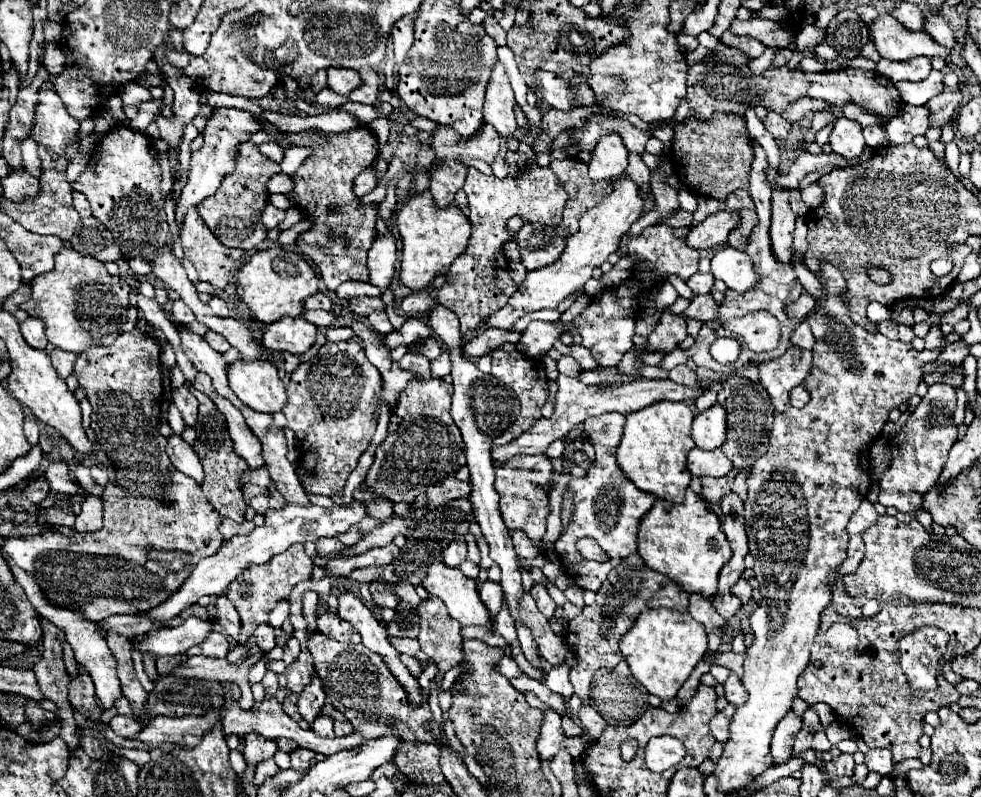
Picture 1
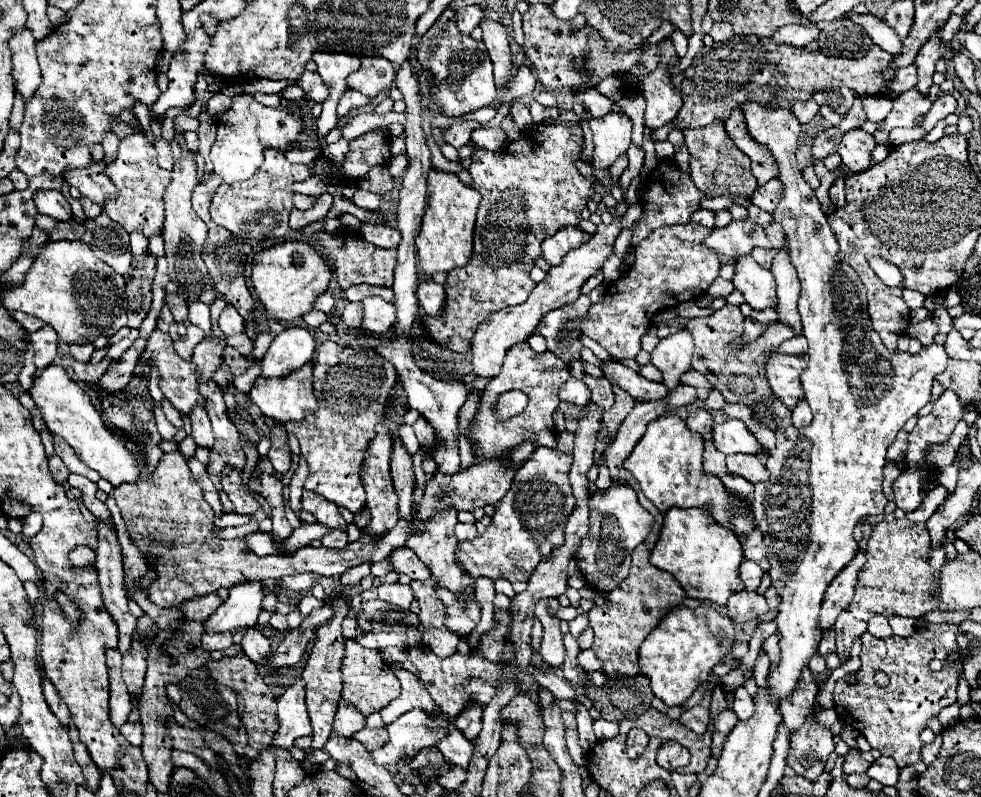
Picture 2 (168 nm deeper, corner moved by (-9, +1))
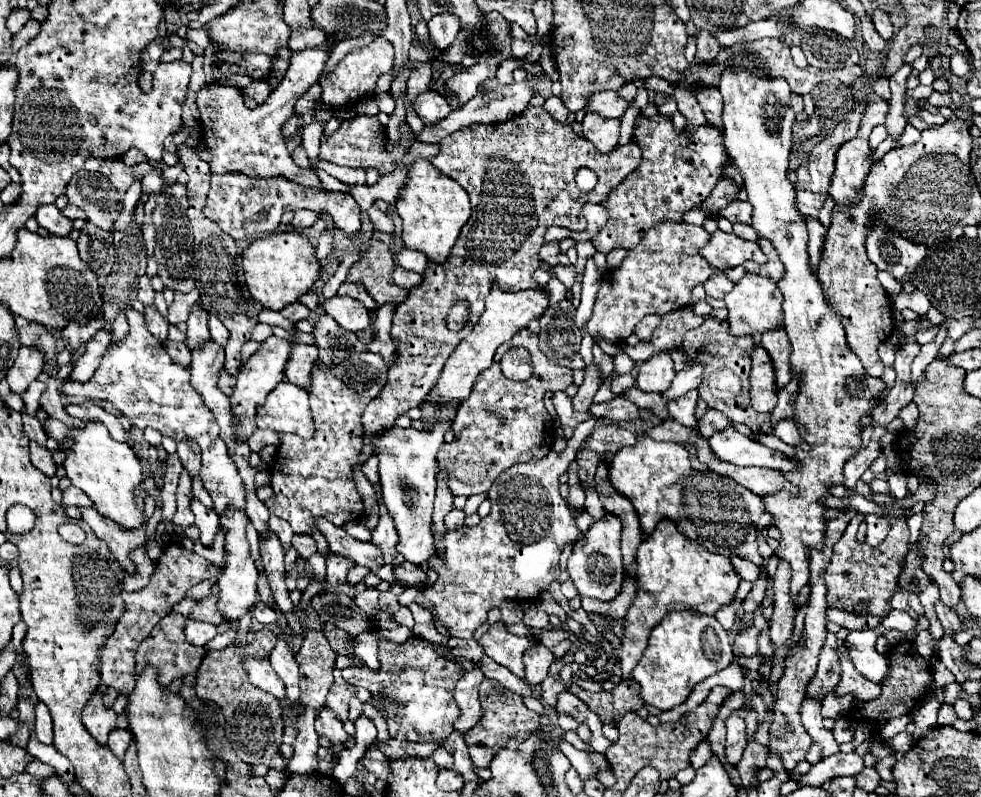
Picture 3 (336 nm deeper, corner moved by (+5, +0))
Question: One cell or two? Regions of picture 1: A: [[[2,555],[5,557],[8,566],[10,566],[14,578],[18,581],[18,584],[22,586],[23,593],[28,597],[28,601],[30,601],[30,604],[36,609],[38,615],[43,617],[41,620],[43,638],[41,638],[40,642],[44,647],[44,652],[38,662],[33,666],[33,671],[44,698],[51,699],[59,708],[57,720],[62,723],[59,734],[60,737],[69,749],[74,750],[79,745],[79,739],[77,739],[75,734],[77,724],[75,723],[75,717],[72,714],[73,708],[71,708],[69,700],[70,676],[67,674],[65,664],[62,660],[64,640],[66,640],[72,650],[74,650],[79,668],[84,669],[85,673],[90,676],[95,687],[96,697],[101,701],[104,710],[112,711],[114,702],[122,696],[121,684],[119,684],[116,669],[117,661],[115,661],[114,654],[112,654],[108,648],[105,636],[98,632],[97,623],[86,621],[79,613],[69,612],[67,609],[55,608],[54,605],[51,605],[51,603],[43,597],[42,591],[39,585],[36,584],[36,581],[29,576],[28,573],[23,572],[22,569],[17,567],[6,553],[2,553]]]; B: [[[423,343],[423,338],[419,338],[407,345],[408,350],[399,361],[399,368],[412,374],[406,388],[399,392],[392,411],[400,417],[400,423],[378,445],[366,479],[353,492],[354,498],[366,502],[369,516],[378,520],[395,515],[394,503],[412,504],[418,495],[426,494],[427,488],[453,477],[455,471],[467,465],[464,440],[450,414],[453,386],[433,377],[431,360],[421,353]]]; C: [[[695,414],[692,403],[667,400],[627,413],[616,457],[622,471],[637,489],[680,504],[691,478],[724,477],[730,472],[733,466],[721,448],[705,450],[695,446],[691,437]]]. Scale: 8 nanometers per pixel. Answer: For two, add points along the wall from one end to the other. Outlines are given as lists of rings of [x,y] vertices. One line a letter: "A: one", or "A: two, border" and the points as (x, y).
A: two, border (43, 618), (52, 621), (64, 633), (65, 639)
B: two, border (361, 486), (376, 495), (382, 496), (392, 504)
C: two, border (694, 445), (686, 455), (686, 467), (691, 477)

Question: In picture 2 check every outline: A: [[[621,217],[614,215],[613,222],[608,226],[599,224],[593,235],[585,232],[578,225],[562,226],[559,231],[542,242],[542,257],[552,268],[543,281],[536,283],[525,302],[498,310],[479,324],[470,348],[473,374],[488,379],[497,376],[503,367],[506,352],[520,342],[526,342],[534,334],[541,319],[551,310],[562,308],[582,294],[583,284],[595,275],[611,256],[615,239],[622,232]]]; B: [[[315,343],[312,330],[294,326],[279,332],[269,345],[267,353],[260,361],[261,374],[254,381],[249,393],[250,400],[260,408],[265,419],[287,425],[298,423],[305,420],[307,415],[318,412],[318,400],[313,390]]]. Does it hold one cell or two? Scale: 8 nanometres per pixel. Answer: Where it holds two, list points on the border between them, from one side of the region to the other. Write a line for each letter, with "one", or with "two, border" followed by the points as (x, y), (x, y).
A: two, border (592, 235), (589, 241), (571, 249), (559, 263), (552, 267)
B: two, border (312, 362), (305, 363), (284, 378), (264, 378), (260, 376)

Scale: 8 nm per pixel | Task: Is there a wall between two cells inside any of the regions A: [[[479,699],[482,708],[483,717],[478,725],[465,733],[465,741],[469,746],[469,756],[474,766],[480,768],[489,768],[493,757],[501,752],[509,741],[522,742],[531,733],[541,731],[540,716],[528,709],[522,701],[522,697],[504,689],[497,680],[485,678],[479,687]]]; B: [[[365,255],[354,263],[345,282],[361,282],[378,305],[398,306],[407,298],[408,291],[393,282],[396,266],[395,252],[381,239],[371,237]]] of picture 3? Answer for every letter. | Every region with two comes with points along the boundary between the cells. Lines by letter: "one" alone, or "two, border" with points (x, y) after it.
A: one
B: one

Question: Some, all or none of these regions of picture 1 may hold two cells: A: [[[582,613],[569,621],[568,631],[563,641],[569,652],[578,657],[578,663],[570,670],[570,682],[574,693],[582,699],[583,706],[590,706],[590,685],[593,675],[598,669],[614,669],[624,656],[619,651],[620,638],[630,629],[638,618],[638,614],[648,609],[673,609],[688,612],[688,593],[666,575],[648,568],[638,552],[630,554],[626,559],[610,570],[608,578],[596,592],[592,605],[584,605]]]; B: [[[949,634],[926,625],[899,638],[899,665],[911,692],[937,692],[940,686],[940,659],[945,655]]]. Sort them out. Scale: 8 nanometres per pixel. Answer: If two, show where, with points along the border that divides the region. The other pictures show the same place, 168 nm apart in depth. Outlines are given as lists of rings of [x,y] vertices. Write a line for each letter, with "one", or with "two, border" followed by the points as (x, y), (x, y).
A: one
B: one

